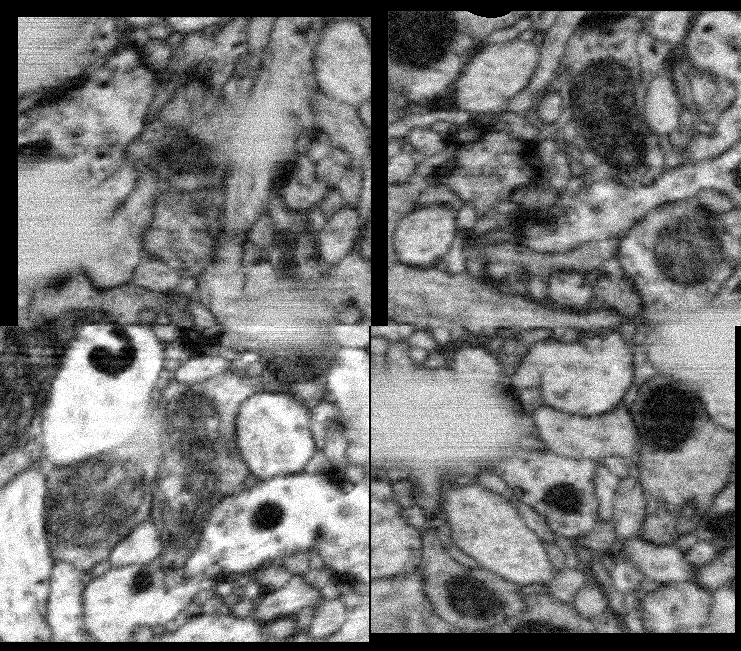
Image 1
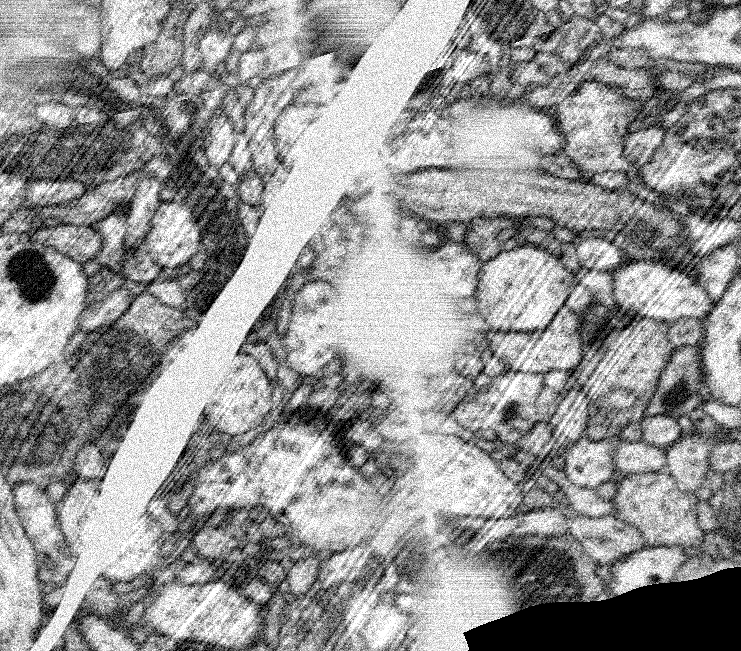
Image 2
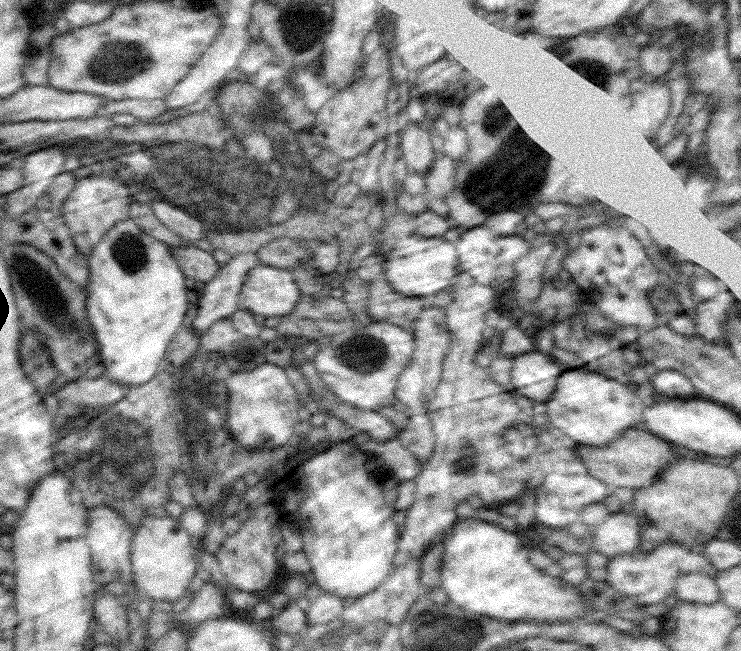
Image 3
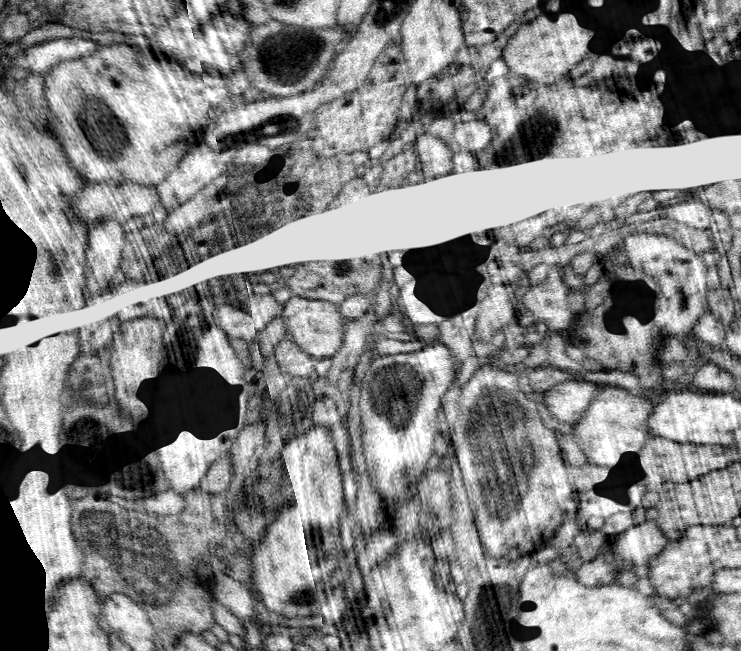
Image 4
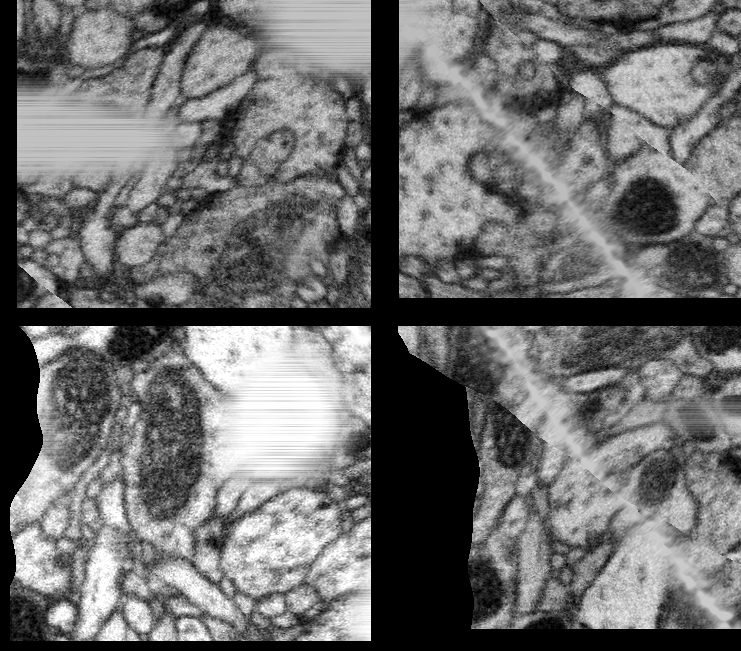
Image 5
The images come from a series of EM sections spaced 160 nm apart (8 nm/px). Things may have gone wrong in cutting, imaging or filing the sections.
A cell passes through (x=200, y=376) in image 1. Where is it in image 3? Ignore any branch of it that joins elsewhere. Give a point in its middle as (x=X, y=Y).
(x=185, y=343)

